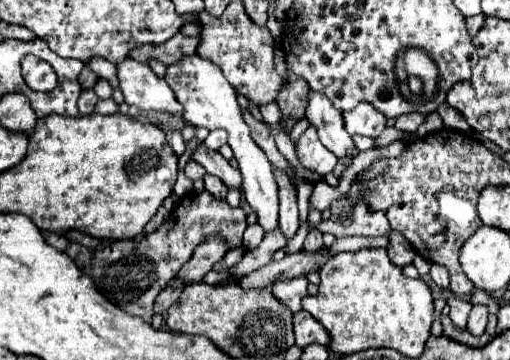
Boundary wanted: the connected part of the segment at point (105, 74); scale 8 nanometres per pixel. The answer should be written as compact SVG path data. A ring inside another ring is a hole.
M93 59L93 61L87 63L87 65L89 65L89 69L95 71L99 77L107 79L107 81L111 83L111 87L117 87L117 75L115 75L115 65L113 65L113 63L107 63L107 59L103 59L103 61Z

